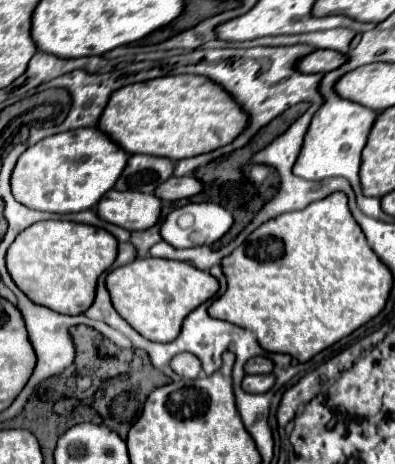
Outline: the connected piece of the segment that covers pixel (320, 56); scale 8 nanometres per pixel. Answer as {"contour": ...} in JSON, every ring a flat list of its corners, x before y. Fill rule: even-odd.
{"contour":[[315,50,311,52,309,56,301,58,297,62,297,68,305,74,315,74,315,72,321,72,321,74,327,74,339,66,343,66,349,58,341,52,335,52,335,50]]}

